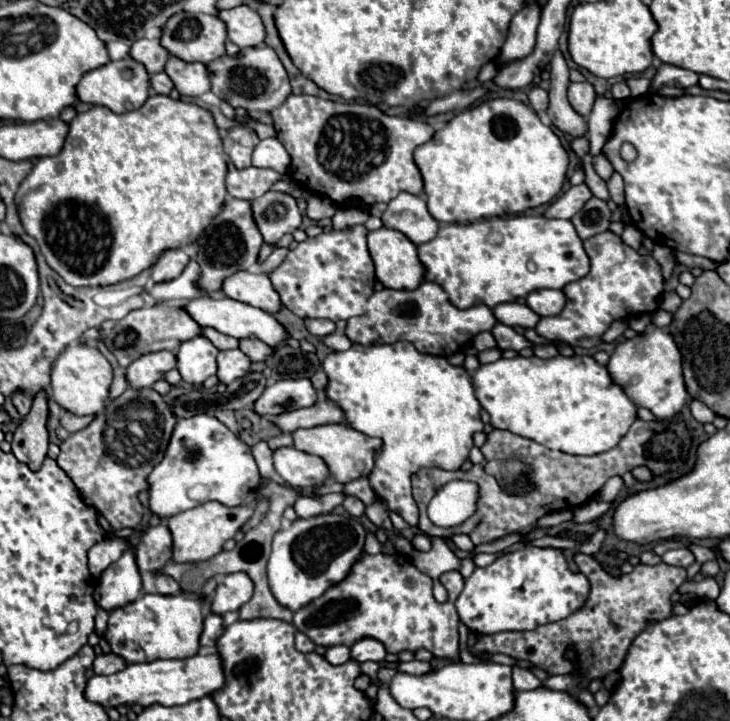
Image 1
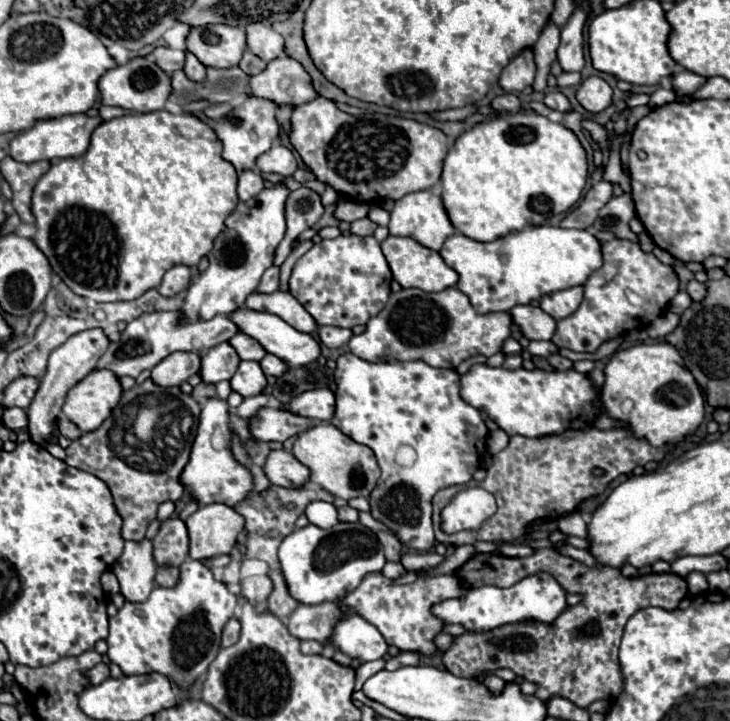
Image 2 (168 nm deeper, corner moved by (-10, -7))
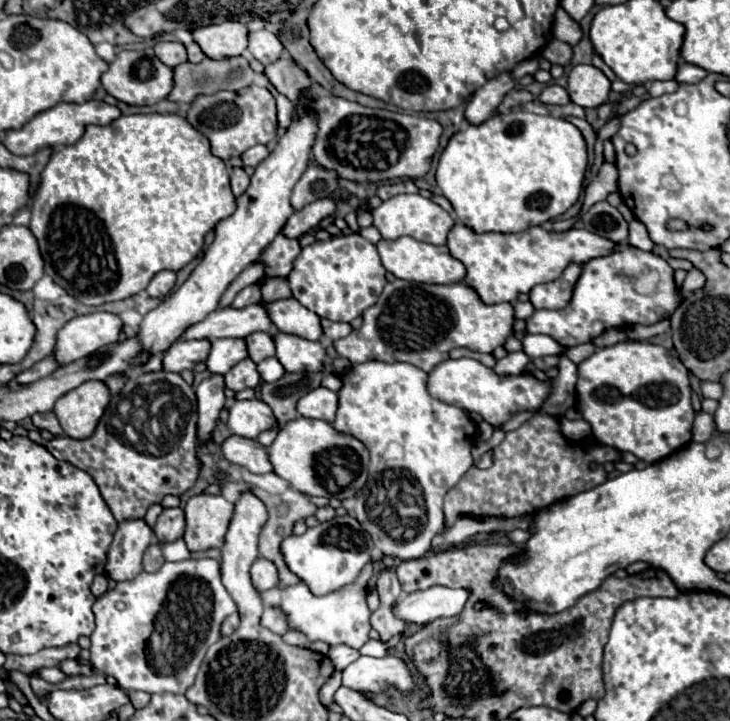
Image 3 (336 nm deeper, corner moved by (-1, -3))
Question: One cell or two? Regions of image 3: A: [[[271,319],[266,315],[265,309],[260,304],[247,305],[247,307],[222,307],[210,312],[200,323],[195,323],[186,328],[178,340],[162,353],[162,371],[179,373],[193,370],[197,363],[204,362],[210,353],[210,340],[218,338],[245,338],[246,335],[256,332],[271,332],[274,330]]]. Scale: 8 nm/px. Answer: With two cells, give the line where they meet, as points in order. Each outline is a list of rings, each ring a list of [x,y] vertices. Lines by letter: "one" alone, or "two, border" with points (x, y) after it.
A: two, border (209, 340), (205, 338), (202, 340), (177, 341)

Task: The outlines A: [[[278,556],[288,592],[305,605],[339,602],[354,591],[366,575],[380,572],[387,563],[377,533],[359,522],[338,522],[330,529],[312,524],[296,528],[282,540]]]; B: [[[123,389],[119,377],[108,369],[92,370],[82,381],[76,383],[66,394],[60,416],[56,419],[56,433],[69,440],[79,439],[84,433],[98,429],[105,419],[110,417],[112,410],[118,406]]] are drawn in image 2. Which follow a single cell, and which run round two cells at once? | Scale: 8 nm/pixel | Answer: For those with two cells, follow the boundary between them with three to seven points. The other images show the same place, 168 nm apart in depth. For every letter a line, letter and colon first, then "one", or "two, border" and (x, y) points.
A: one
B: two, border (61, 414), (72, 423), (82, 434)

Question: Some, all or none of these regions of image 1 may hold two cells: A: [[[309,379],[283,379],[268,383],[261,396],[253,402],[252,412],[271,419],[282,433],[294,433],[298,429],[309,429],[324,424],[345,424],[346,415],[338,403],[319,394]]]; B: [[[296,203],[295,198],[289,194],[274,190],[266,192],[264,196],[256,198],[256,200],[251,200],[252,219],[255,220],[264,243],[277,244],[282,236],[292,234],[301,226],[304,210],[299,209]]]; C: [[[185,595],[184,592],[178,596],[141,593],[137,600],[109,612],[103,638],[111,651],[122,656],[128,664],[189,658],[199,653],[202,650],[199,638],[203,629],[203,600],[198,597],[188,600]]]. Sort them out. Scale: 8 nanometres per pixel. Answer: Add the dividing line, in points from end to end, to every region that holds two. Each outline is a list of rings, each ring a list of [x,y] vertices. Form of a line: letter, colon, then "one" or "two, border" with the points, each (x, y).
A: two, border (318, 396), (310, 406), (284, 411), (272, 420)
B: one
C: one

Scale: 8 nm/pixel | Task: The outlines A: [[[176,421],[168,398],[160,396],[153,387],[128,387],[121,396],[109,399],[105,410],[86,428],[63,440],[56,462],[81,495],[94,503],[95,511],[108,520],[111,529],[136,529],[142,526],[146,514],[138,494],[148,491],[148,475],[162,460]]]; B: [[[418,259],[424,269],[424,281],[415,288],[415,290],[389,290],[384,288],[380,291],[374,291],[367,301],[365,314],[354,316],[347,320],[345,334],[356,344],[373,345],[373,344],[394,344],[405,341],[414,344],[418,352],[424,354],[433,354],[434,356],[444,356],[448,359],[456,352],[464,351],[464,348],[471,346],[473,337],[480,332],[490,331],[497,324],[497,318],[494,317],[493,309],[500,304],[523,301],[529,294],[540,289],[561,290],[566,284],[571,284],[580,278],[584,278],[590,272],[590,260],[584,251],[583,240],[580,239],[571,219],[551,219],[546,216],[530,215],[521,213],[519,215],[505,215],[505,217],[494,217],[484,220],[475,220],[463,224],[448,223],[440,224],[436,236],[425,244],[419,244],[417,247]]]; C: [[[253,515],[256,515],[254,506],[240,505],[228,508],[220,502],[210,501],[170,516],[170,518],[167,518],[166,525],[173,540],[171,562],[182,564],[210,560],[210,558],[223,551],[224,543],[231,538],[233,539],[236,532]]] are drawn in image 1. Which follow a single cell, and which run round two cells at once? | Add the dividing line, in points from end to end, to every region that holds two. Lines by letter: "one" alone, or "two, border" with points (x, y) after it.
A: one
B: two, border (424, 281), (435, 282), (457, 307), (484, 303), (492, 309)
C: one

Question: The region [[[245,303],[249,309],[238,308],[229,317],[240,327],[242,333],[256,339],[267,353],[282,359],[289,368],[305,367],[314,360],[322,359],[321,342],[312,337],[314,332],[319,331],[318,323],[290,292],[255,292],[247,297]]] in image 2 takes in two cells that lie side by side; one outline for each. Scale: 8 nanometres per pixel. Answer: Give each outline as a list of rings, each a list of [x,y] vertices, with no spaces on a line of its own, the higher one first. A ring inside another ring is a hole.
[[[280,290],[267,294],[255,292],[247,297],[245,303],[250,310],[277,315],[302,333],[313,334],[319,331],[318,323],[314,317],[302,307],[299,300],[296,300],[290,292]]]
[[[238,308],[229,317],[240,327],[242,333],[256,339],[266,349],[267,353],[282,359],[283,363],[286,363],[289,368],[305,367],[305,365],[313,363],[314,360],[322,359],[321,342],[312,337],[312,334],[297,331],[277,315],[250,310],[250,308],[247,310]]]

